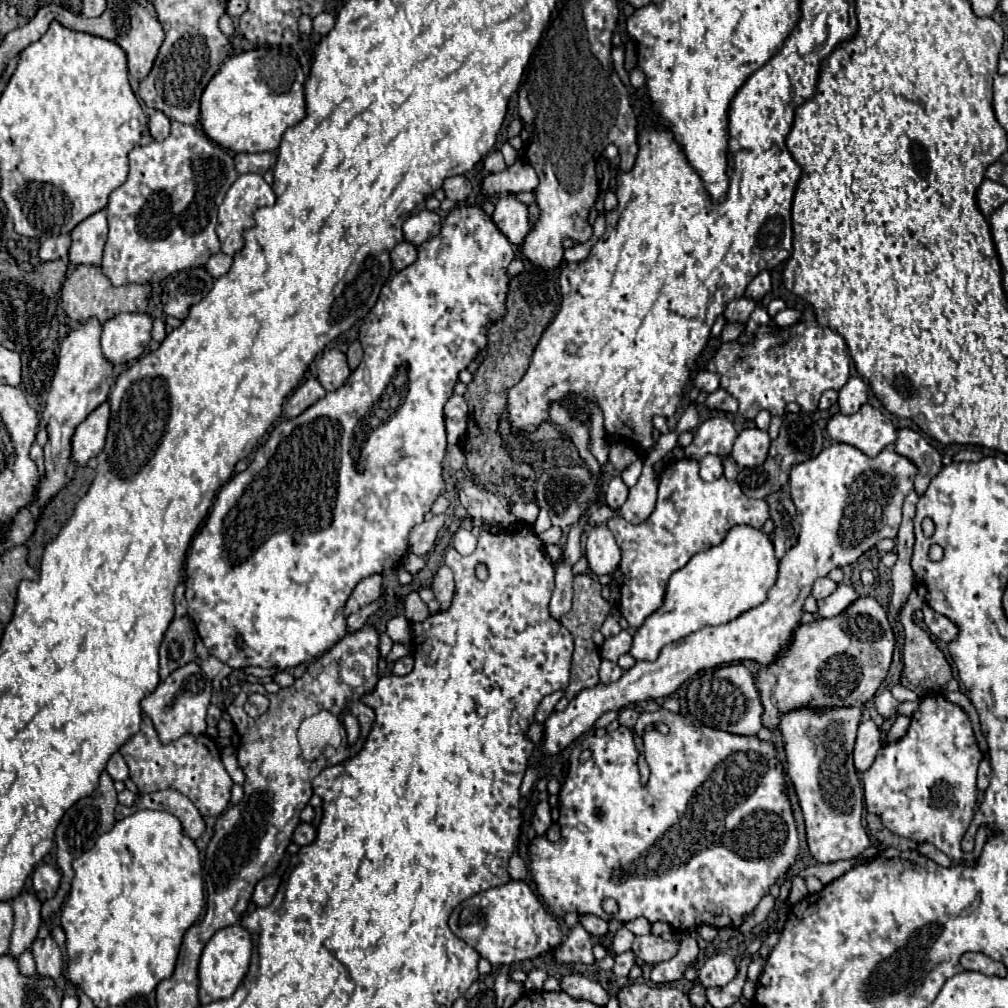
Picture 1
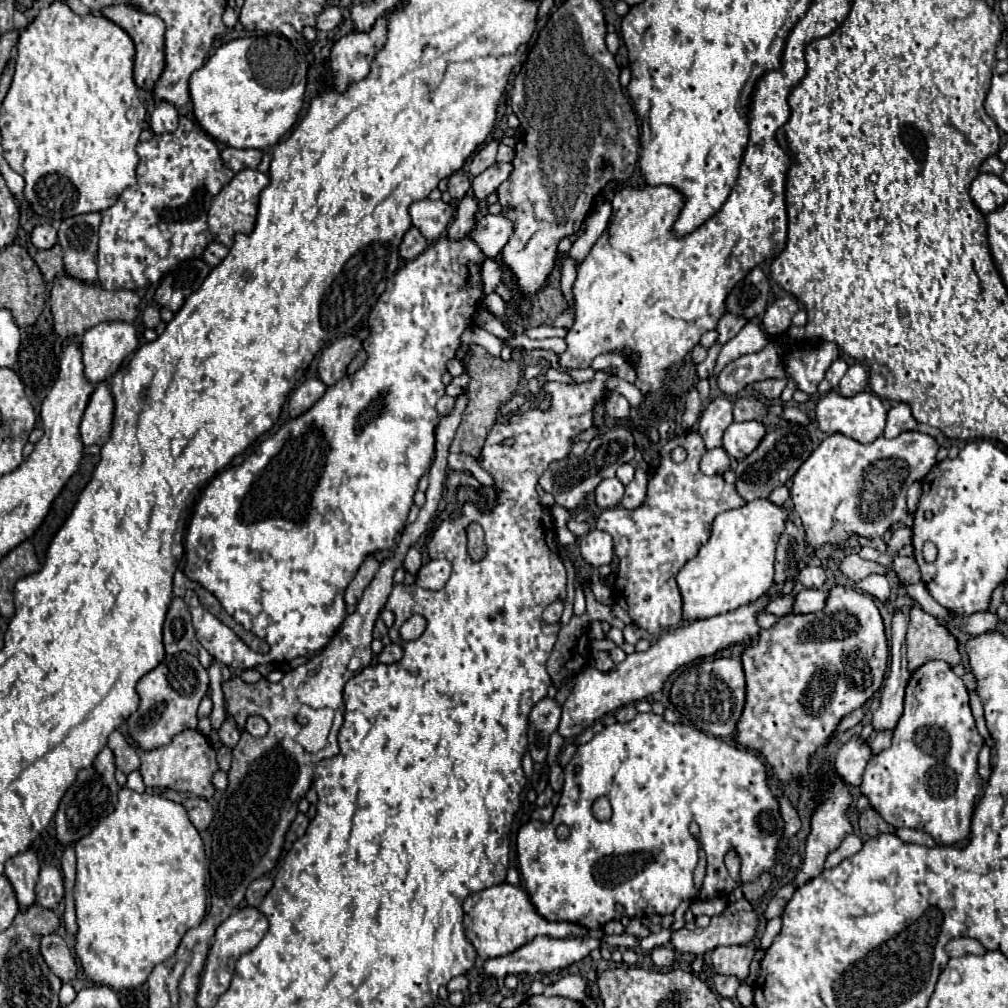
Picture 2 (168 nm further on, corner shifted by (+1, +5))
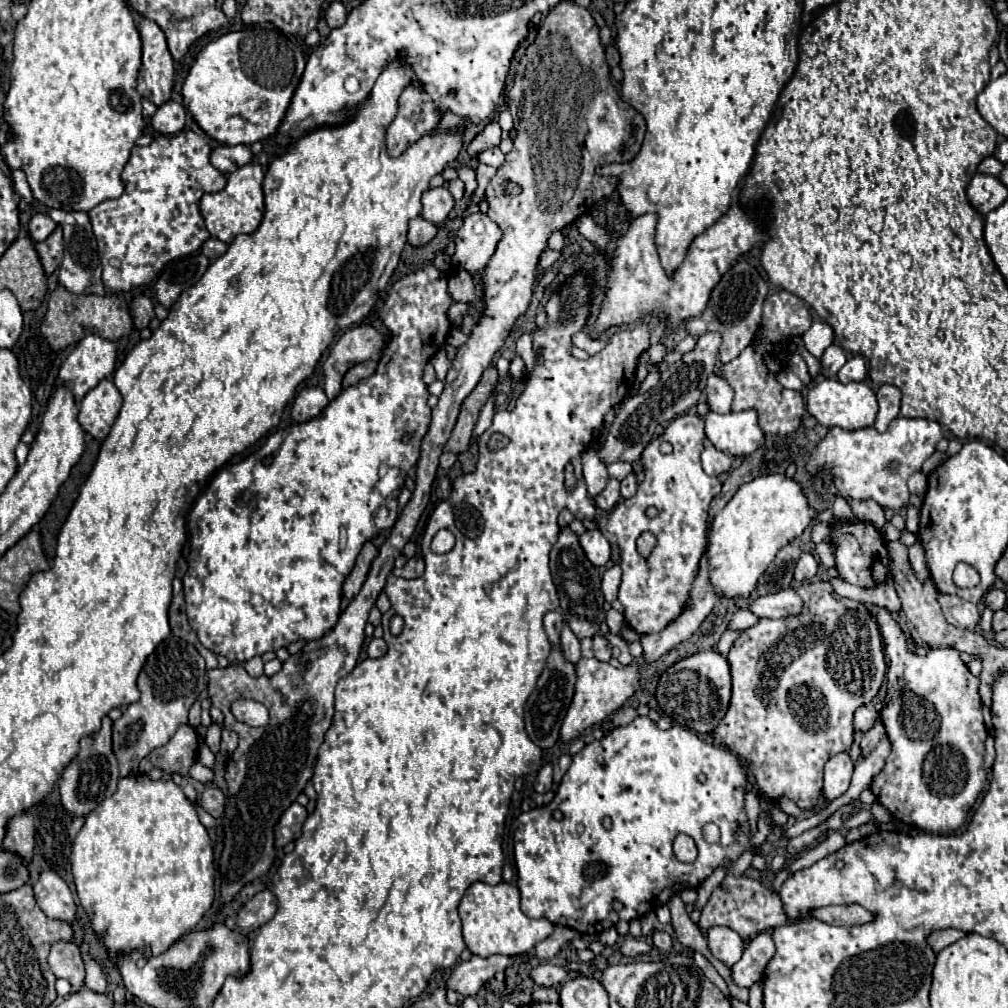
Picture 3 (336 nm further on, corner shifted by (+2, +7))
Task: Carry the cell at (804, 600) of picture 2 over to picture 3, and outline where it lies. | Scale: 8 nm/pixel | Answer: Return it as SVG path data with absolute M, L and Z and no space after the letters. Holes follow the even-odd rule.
M789 587L789 589L783 589L781 593L775 593L775 595L757 597L755 601L751 601L749 609L759 617L779 619L779 617L797 615L803 609L803 599L795 589Z

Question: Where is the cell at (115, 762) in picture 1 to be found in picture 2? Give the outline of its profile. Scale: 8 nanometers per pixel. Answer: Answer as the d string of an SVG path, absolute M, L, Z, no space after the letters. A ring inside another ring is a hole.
M114 729L114 731L110 733L108 745L110 745L110 749L114 751L118 769L122 769L124 773L132 773L132 771L136 771L136 769L140 767L140 759L138 759L138 755L136 755L136 751L130 749L130 745L128 745L128 741L124 739L124 735L122 735L120 729Z

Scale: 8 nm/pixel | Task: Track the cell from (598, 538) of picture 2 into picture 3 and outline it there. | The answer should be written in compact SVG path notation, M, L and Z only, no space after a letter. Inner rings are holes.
M589 529L579 537L579 543L587 555L587 559L599 567L609 561L609 541L599 529Z

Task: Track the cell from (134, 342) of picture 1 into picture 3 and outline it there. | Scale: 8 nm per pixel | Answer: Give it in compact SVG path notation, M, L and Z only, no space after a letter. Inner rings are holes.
M87 335L83 337L75 349L65 359L59 381L65 383L79 403L87 391L91 391L101 379L107 379L115 371L117 361L117 343L103 339L99 335Z

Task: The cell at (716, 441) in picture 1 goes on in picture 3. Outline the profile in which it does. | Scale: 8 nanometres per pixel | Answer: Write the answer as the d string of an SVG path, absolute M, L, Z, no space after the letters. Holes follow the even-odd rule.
M709 375L707 379L707 387L705 387L705 395L711 401L711 409L715 413L731 413L731 401L733 401L733 389L729 387L729 383L719 377L719 375Z

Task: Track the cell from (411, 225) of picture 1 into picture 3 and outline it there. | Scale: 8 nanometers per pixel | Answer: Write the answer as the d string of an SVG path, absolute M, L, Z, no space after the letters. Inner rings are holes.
M437 187L437 189L425 191L421 197L421 203L423 203L421 217L433 225L441 225L451 213L455 199L445 187Z

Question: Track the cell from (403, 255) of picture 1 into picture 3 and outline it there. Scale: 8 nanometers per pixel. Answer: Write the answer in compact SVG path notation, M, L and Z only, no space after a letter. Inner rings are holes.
M415 217L413 221L409 221L409 233L407 233L407 241L413 247L421 247L427 245L433 237L437 235L437 227L421 217Z

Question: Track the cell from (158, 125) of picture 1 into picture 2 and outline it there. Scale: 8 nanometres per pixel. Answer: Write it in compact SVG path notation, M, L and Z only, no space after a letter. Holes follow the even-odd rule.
M162 101L154 107L150 115L150 127L154 133L170 133L178 127L178 111L172 103Z

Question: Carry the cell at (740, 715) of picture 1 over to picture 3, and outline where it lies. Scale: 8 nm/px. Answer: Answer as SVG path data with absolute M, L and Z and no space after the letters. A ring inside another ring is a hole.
M717 651L691 655L671 665L659 679L657 703L665 715L697 733L711 733L725 717L731 701L731 669L729 661Z

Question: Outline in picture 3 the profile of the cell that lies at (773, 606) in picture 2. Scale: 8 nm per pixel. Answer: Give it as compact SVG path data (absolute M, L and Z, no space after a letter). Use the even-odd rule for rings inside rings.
M743 607L741 611L737 611L729 623L729 629L749 629L753 627L761 617L755 615L753 611L749 611L747 607Z

